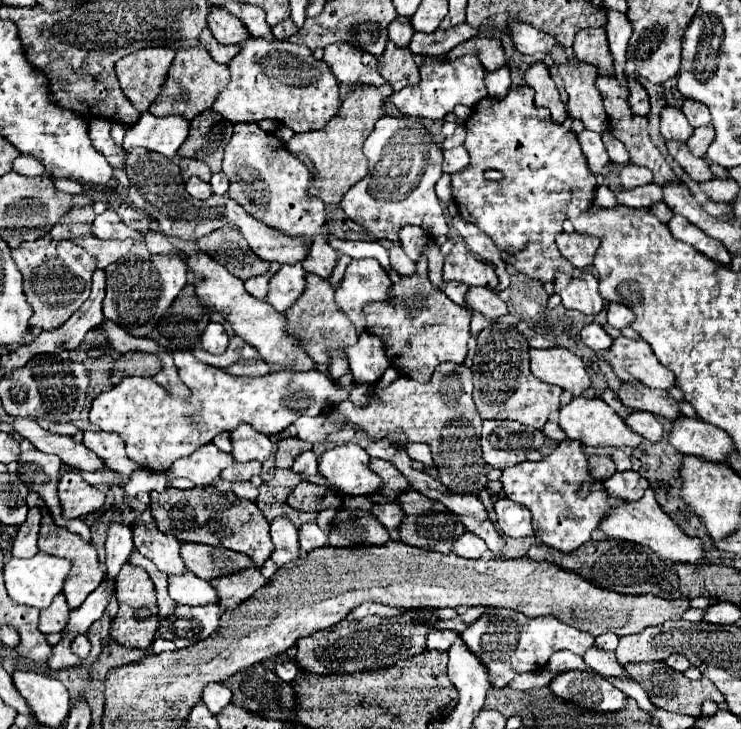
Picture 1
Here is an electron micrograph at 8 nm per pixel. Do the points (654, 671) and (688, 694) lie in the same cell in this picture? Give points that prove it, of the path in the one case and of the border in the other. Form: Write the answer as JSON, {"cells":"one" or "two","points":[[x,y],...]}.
{"cells":"one","points":[[671,684]]}

